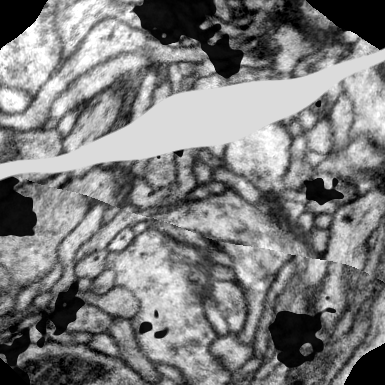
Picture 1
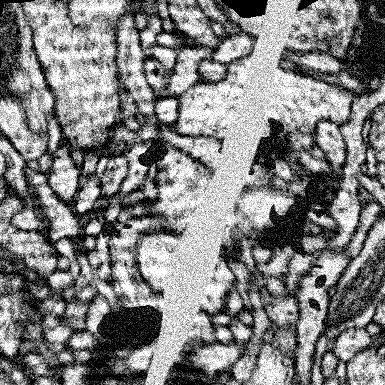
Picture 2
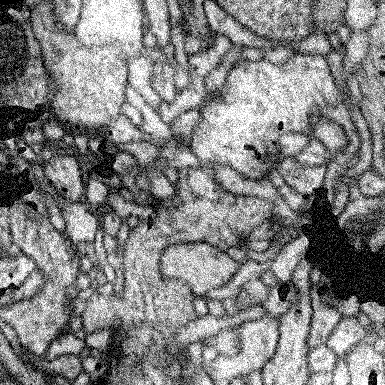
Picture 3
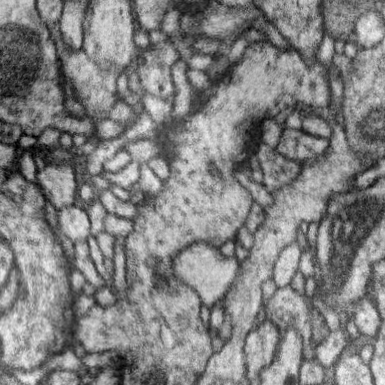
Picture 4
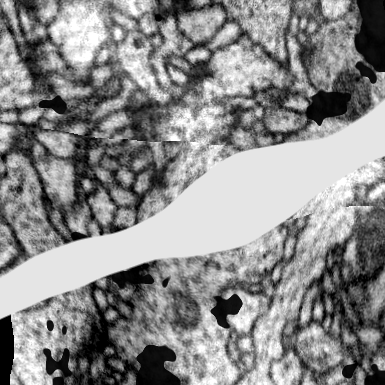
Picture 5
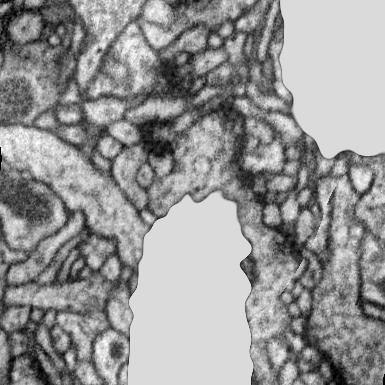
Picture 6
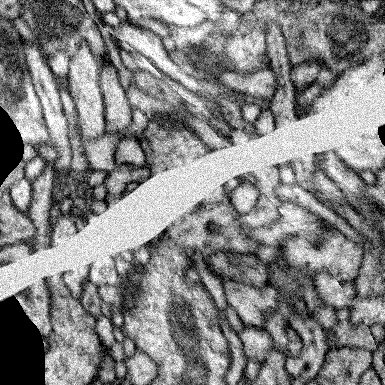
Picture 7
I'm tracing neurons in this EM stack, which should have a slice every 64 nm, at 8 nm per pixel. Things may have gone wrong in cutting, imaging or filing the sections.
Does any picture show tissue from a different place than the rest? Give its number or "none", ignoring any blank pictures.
none

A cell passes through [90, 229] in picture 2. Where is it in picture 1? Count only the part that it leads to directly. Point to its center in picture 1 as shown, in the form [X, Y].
[176, 77]

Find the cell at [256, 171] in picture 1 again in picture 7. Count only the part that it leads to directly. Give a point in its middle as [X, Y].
[249, 303]

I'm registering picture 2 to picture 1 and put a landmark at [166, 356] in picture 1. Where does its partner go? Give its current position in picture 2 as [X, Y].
[297, 78]

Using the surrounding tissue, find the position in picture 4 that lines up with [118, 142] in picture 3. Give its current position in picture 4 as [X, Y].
[116, 146]

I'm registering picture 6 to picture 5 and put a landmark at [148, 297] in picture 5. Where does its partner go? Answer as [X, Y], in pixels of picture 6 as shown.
[272, 258]

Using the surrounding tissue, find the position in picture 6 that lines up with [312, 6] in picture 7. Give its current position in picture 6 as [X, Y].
[46, 53]

